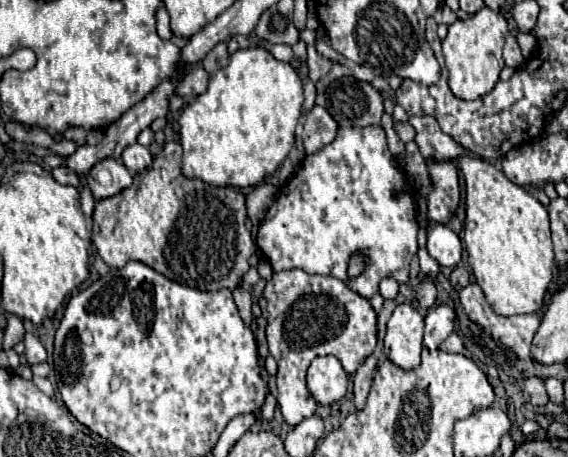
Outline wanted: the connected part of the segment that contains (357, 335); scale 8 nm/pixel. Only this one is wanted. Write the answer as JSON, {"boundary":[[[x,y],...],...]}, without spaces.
{"boundary":[[[290,269],[274,273],[272,279],[264,287],[264,297],[268,301],[268,325],[266,325],[266,337],[270,355],[278,363],[278,405],[282,411],[284,421],[290,427],[296,427],[300,421],[308,419],[316,411],[316,401],[310,395],[306,387],[306,369],[318,355],[334,355],[338,361],[344,363],[344,369],[348,375],[354,375],[358,365],[366,361],[366,357],[374,351],[378,341],[378,329],[376,329],[376,311],[368,303],[368,299],[354,293],[344,281],[324,275],[308,275],[302,269]]]}

